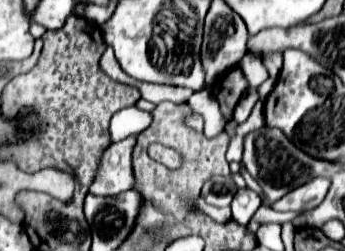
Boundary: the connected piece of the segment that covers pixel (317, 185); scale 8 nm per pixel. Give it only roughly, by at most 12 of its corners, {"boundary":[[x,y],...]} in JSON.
{"boundary":[[323,177],[289,191],[271,207],[301,213],[317,207],[329,189]]}

